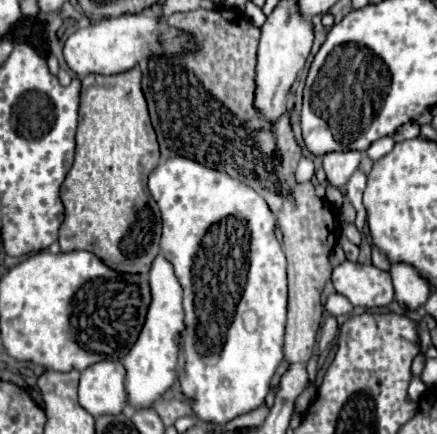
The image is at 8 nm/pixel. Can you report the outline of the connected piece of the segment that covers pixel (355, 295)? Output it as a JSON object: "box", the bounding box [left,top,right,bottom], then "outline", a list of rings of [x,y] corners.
{"box":[332,261,394,308],"outline":[[[344,261],[332,272],[332,284],[338,294],[346,296],[354,306],[380,308],[394,300],[394,288],[388,272],[372,264]]]}

